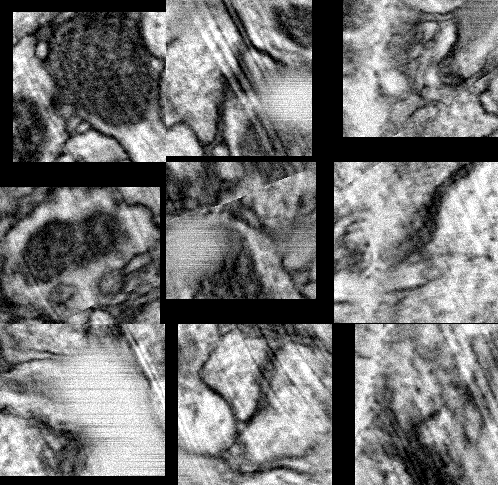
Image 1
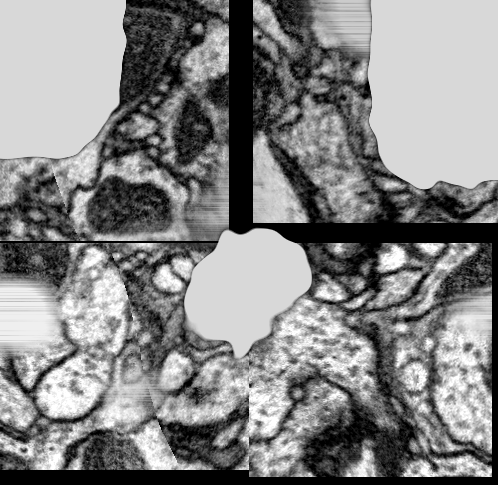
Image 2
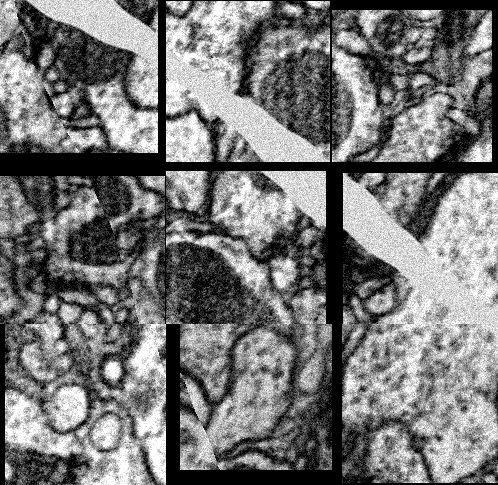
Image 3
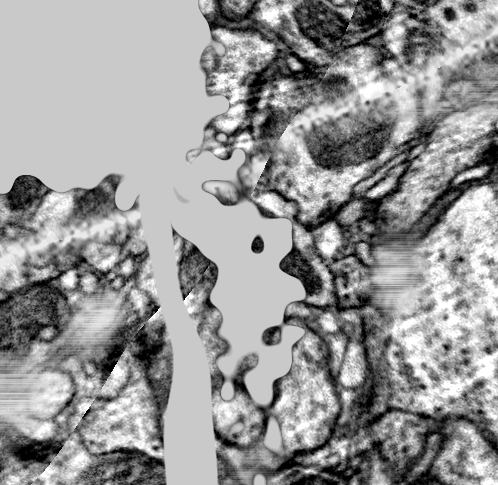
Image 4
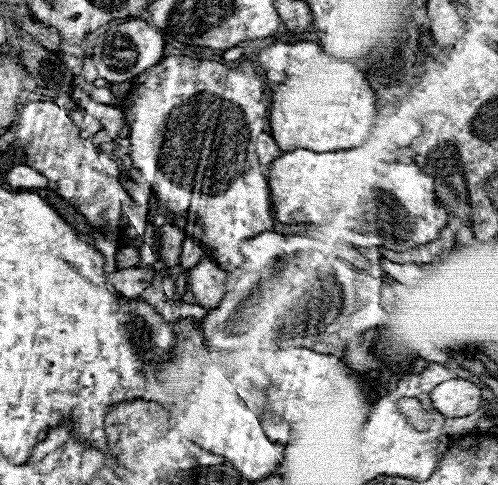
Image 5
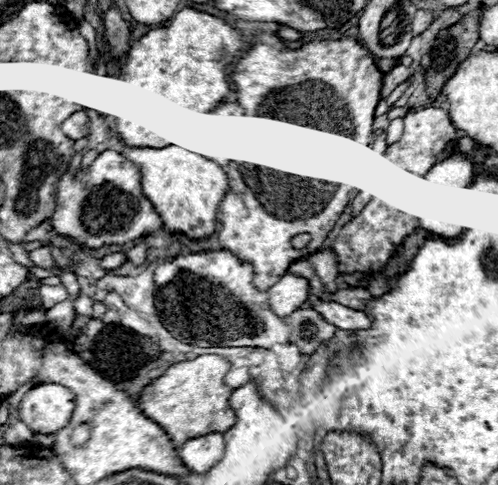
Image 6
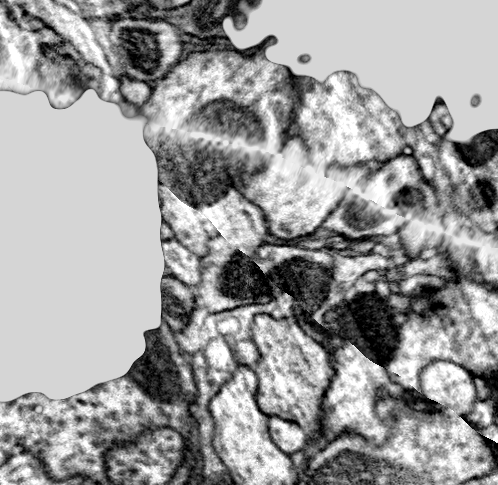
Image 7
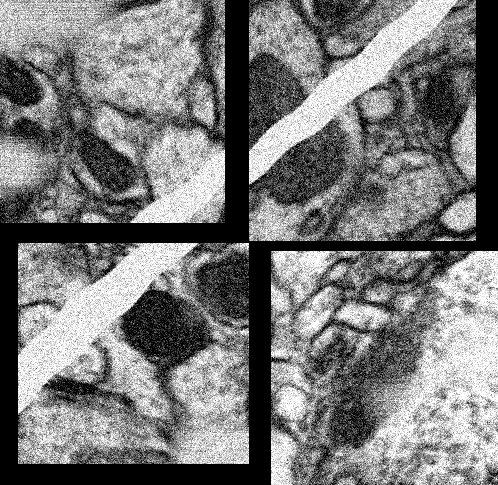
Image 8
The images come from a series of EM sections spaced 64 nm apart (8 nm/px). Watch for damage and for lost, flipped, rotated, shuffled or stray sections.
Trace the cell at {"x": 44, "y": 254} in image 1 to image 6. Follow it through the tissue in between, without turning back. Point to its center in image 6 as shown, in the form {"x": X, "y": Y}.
{"x": 105, "y": 202}

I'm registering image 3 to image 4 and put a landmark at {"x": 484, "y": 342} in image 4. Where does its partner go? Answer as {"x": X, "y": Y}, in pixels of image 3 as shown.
{"x": 454, "y": 349}

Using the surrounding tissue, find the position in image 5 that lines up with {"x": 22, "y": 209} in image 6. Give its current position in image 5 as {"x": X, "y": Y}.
{"x": 462, "y": 204}

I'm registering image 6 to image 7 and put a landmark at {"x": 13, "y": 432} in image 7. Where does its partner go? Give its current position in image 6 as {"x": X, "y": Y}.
{"x": 456, "y": 456}

